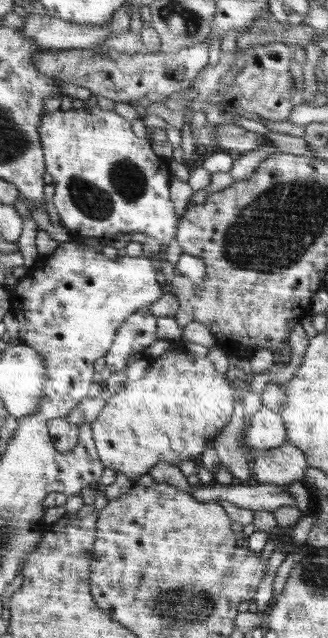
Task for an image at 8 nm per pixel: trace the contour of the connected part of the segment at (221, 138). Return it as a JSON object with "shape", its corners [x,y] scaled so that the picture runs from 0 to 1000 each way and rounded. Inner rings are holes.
{"shape":[[[713,194],[662,196],[652,210],[662,226],[716,243],[747,240],[753,235],[784,235],[802,226],[823,226],[820,216],[808,212],[790,212]]]}

